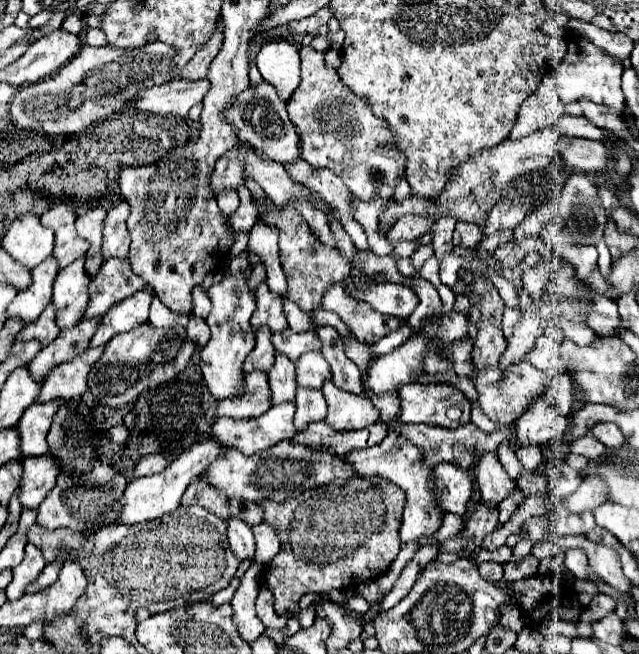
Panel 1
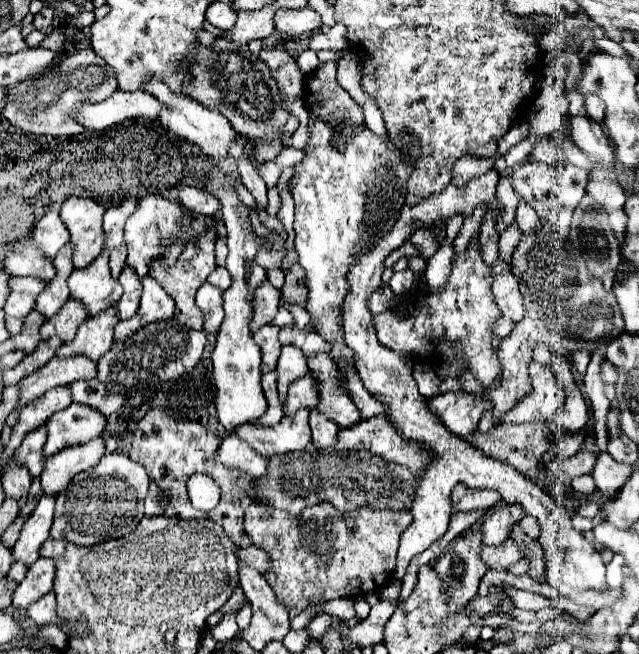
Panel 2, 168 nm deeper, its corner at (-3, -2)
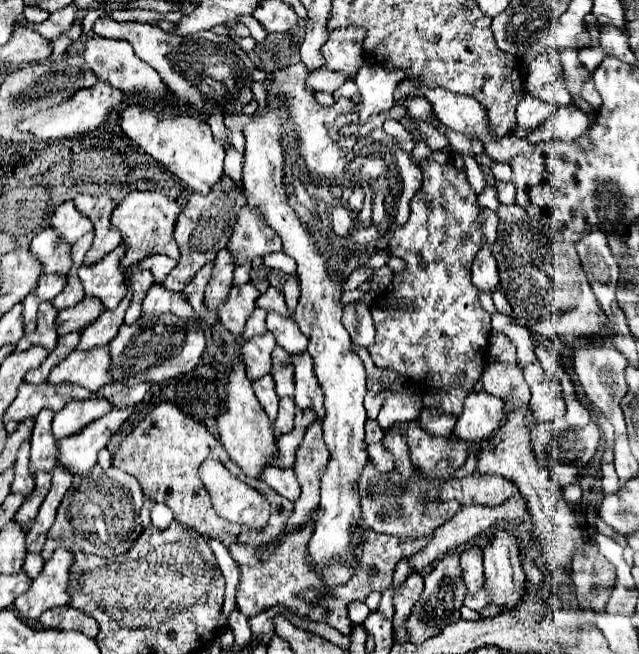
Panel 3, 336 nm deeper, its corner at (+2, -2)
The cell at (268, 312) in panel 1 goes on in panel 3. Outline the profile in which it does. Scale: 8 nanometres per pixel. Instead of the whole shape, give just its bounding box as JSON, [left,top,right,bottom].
[217,282,259,336]

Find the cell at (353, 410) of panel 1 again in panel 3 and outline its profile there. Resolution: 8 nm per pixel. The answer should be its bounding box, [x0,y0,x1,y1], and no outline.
[293,352,323,420]

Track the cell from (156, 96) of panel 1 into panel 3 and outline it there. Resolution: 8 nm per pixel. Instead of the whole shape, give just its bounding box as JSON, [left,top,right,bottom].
[17,80,121,140]

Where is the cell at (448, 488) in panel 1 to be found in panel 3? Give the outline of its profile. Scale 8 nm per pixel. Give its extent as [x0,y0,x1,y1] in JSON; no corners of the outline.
[439,476,517,506]

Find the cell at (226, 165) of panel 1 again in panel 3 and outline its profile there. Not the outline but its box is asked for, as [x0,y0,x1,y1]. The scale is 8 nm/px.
[111,192,179,268]

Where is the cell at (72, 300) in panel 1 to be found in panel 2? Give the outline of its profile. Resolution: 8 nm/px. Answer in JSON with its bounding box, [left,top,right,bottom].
[68,252,122,316]

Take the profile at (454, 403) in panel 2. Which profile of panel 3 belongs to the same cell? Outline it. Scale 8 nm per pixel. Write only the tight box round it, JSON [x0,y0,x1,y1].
[455,392,505,440]

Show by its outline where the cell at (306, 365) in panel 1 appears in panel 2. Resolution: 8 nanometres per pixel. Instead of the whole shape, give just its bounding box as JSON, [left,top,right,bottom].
[284,372,318,414]

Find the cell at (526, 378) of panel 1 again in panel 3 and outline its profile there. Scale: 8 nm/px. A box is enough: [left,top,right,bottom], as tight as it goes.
[523,362,565,422]

